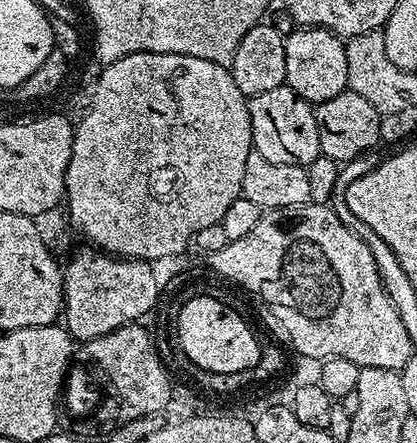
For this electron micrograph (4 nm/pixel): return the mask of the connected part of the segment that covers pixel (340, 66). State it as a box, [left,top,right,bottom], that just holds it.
[284,27,348,107]

